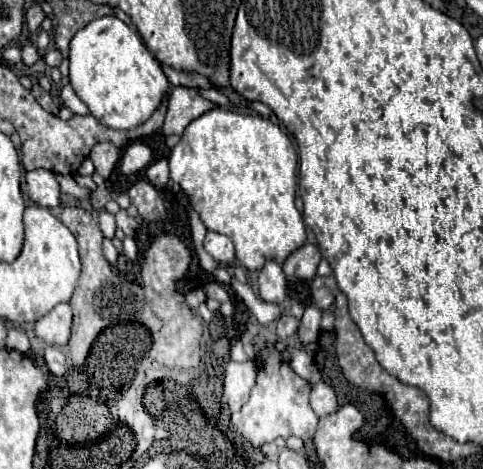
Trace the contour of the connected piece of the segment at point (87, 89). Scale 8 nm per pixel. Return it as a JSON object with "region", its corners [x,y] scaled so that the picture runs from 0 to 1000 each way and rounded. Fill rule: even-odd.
{"region":[[[207,36],[166,62],[145,87],[145,181],[186,241],[228,275],[273,275],[298,262],[331,224],[352,177],[331,134],[306,113],[286,70],[244,36]]]}

